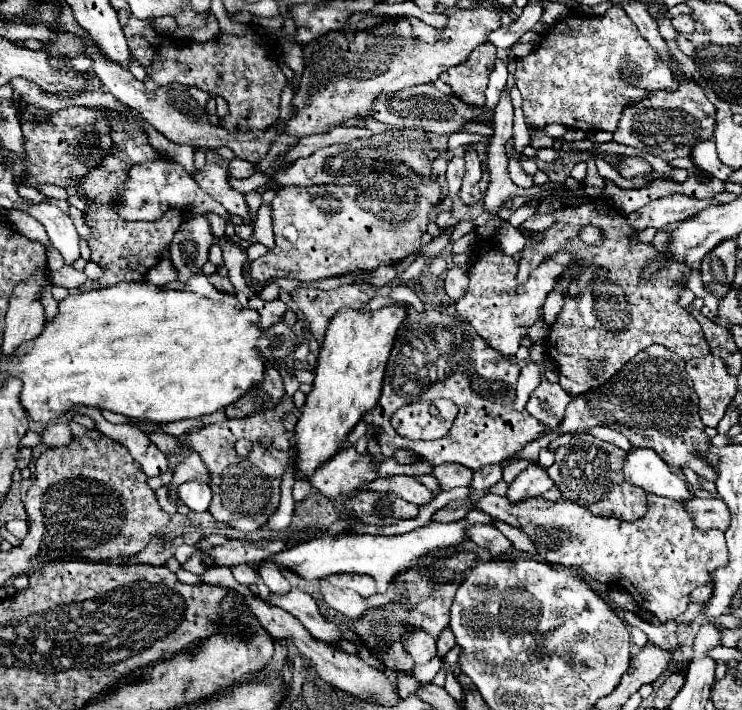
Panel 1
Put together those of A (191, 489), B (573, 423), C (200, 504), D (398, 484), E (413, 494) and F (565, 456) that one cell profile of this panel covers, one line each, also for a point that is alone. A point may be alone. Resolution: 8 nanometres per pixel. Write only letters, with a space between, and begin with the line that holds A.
A C
B
D E
F

